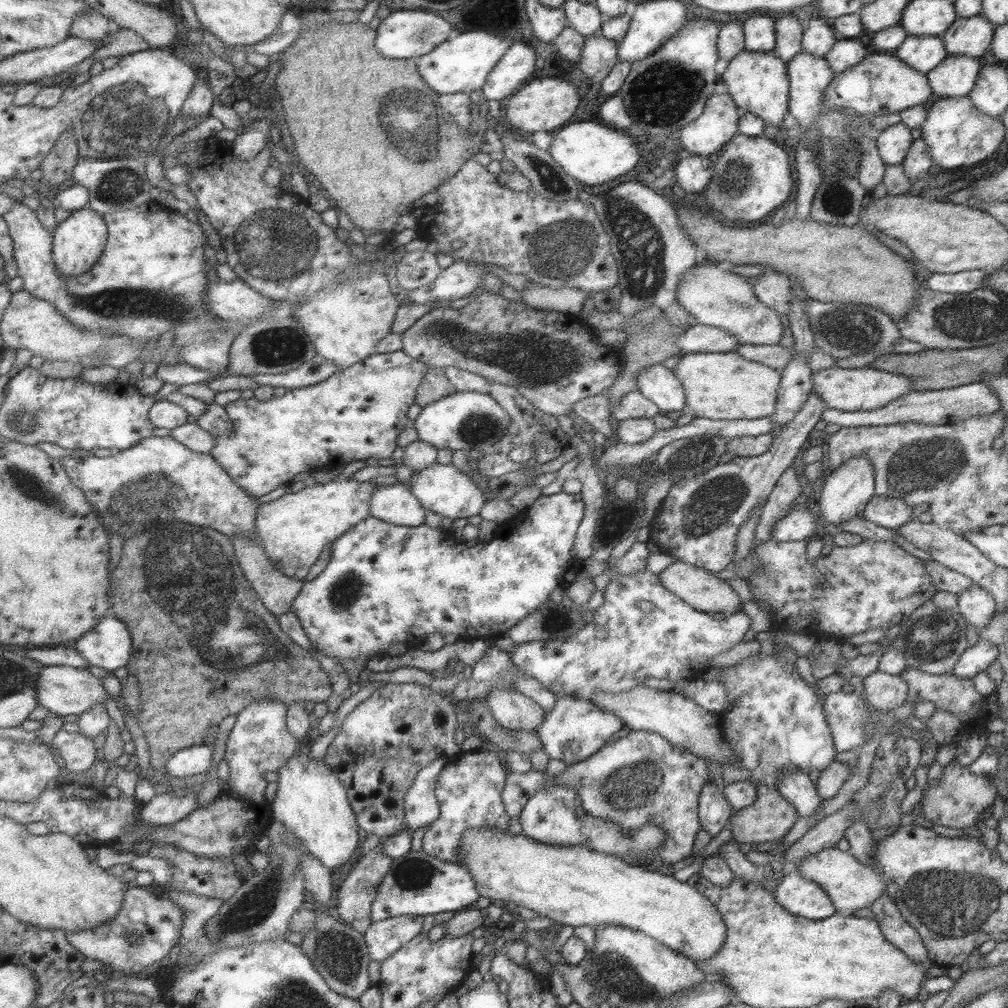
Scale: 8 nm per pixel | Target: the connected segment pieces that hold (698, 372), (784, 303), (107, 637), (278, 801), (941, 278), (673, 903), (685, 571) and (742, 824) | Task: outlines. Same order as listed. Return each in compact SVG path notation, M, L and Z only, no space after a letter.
M734 351L683 353L670 371L681 383L684 406L696 417L709 420L751 420L769 416L773 412L780 383L779 370L741 358Z
M769 270L756 278L752 288L759 302L767 308L772 308L784 320L787 319L790 311L791 286L786 274Z
M109 613L87 630L74 647L89 665L111 672L126 667L131 657L132 641L127 626Z
M309 746L307 752L296 750L279 770L274 799L270 803L270 811L273 820L282 822L292 833L300 838L306 850L312 854L330 872L343 864L355 850L359 834L357 834L357 823L355 815L349 806L346 790L341 782L332 774L329 766L323 760L315 760L310 755Z
M981 269L962 270L954 273L931 273L925 280L928 290L939 293L968 294L973 290L985 288L987 272Z
M465 829L462 832L458 844L458 863L463 865L467 872L471 875L474 882L475 892L479 896L485 896L491 900L491 902L513 902L517 907L523 907L529 909L538 916L547 917L547 919L556 922L560 925L575 926L591 926L595 928L599 925L619 925L639 931L640 933L646 934L651 938L654 938L657 942L664 944L667 948L680 952L679 954L686 956L688 959L693 961L705 960L722 945L723 939L725 938L725 925L720 918L719 913L715 909L715 906L711 904L708 898L705 898L698 890L695 890L692 886L689 886L686 882L677 881L674 877L661 874L653 868L648 866L632 866L624 863L619 857L615 855L608 855L600 853L595 849L588 849L585 845L552 845L534 841L532 838L526 837L523 833L511 834L507 831L494 831L491 829Z
M669 562L666 568L658 573L658 579L665 590L672 592L683 602L686 602L695 610L700 610L702 613L722 612L729 615L737 611L741 605L737 593L731 589L729 584L725 583L724 579L720 579L717 574L695 567L687 562Z
M750 778L749 782L756 786L756 797L749 806L732 811L732 815L726 822L731 832L731 840L737 843L750 842L755 845L758 842L767 842L783 837L798 817L795 808L775 788L759 784L753 778Z

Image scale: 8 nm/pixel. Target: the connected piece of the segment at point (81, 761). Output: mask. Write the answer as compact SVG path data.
M59 729L53 738L53 746L59 750L59 756L69 773L79 774L87 771L94 762L93 741L85 735L67 733L65 729Z

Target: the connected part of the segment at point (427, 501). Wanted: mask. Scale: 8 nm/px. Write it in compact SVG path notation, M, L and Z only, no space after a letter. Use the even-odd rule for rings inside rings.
M436 461L421 470L412 471L409 490L427 512L434 512L451 520L477 515L481 505L487 500L485 493L467 475L451 463L439 464Z

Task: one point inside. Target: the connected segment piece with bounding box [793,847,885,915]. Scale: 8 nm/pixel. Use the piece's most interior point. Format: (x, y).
(850, 885)

